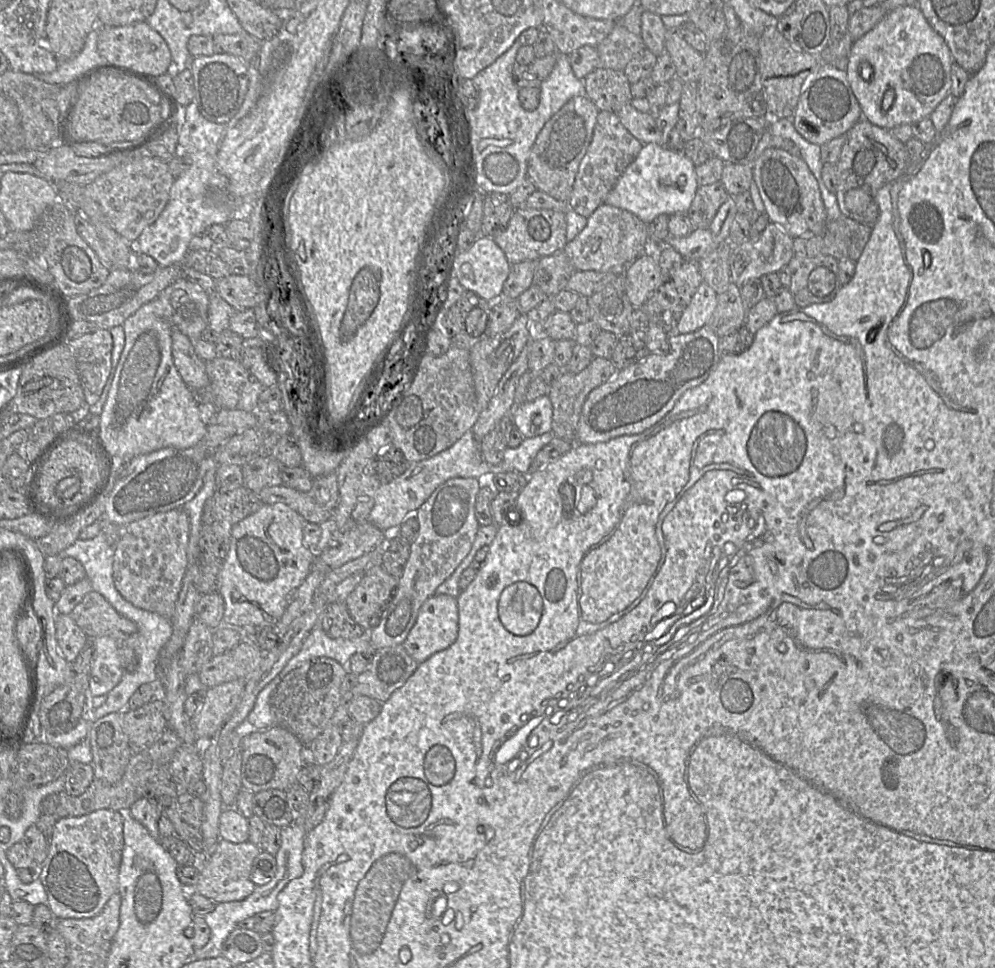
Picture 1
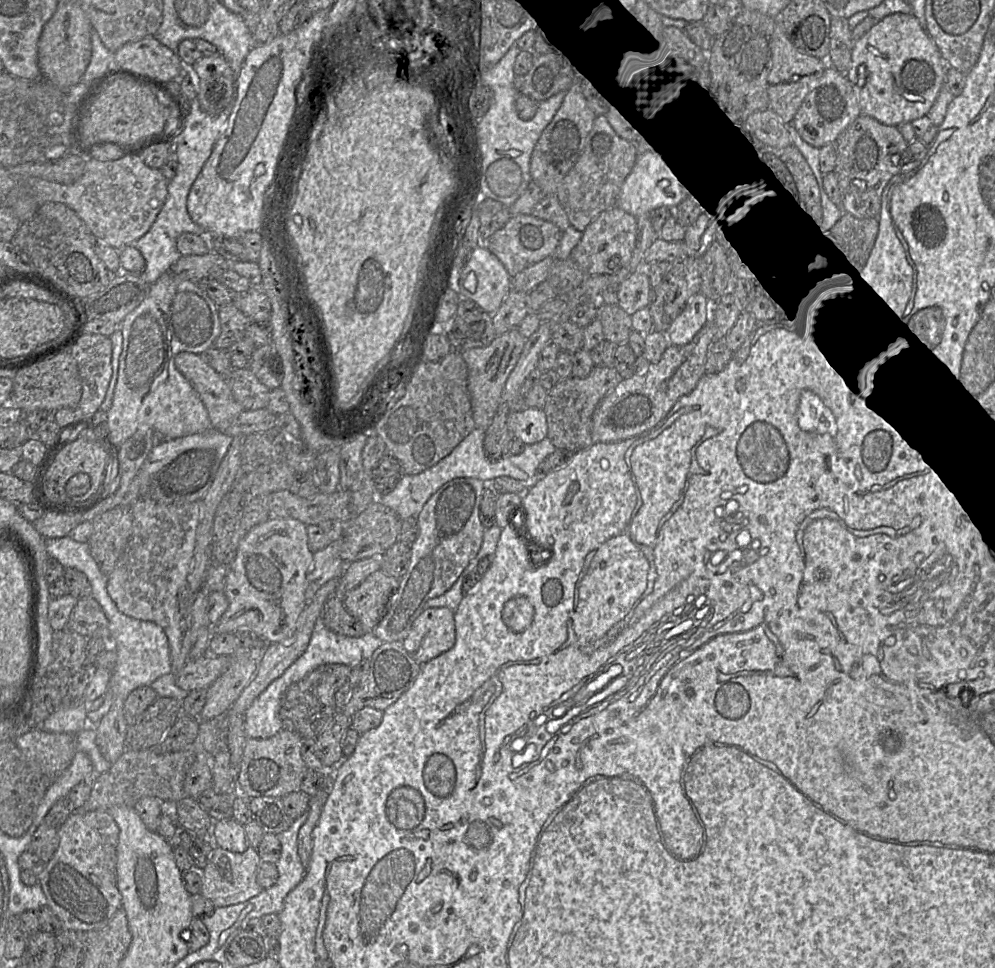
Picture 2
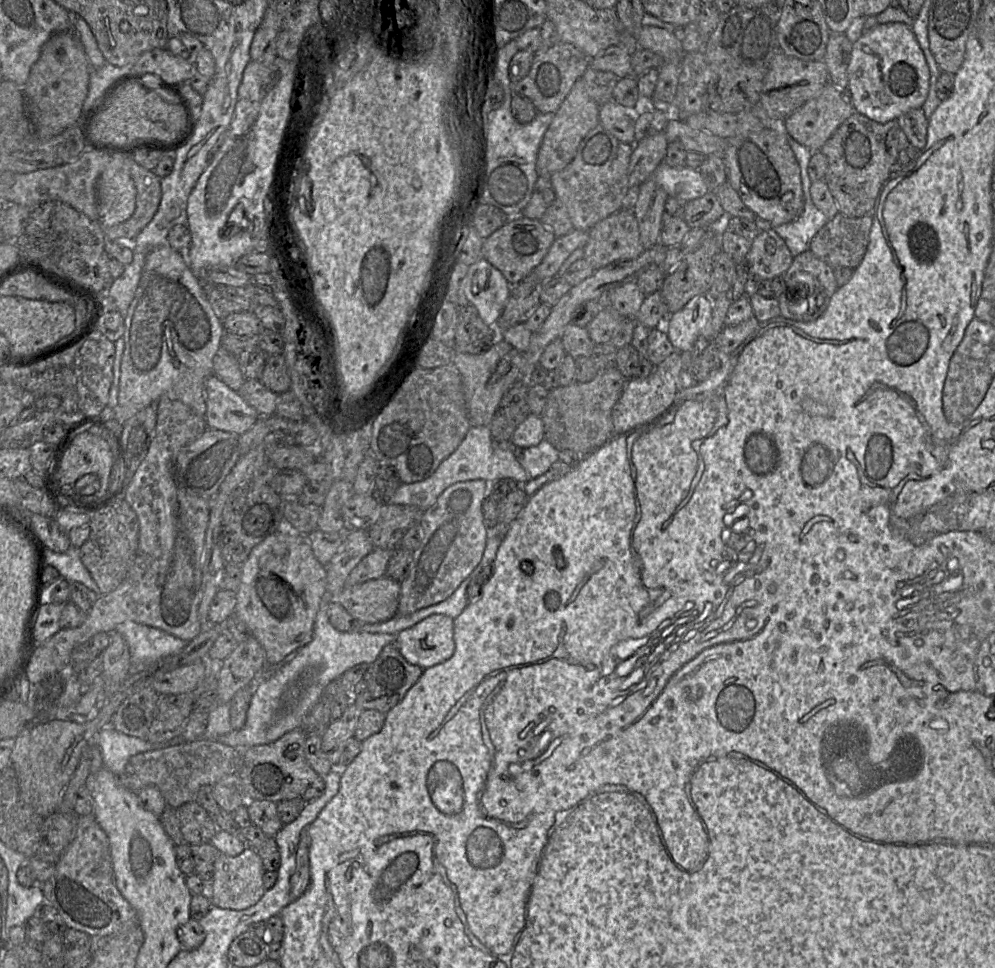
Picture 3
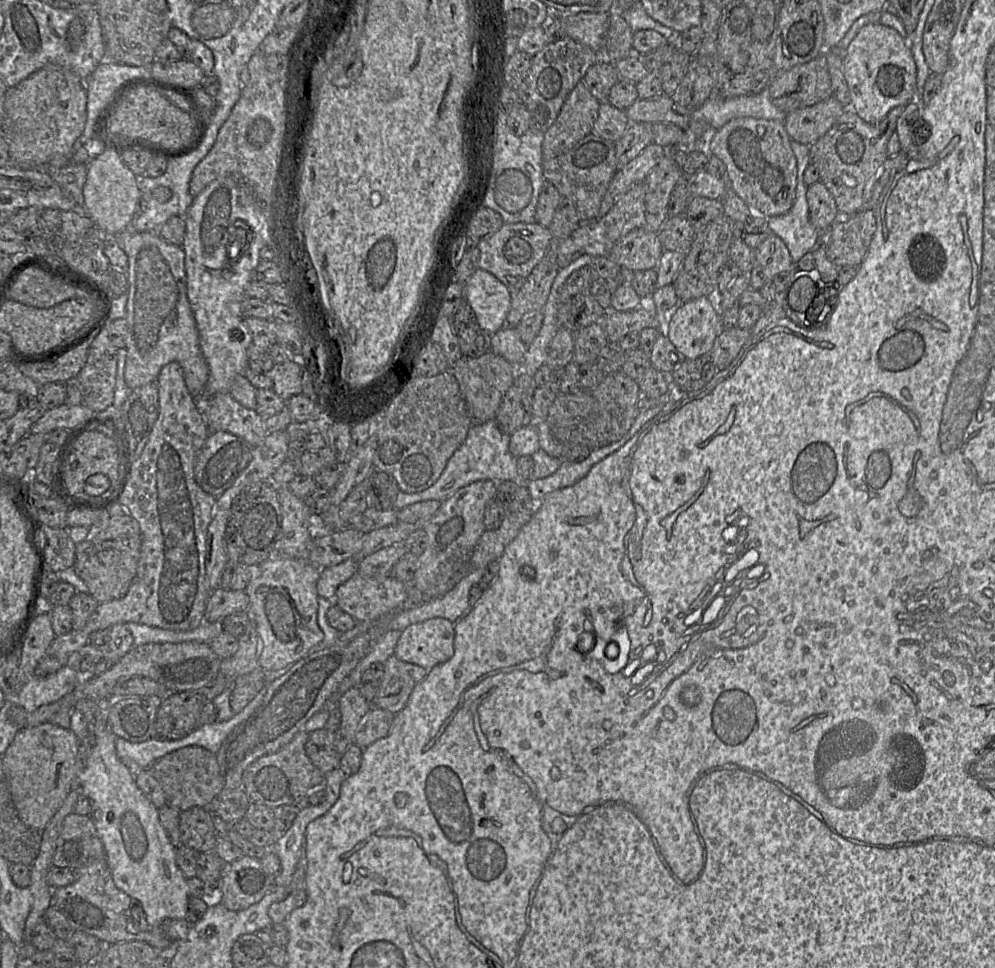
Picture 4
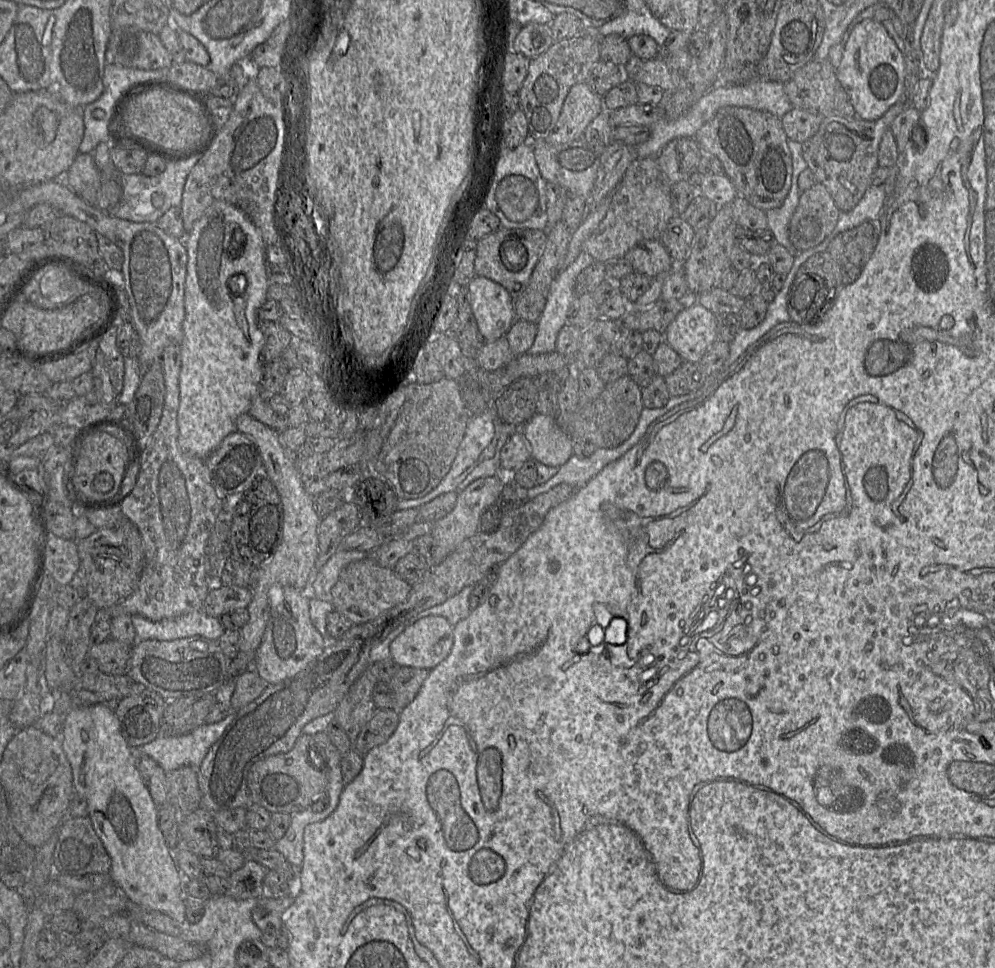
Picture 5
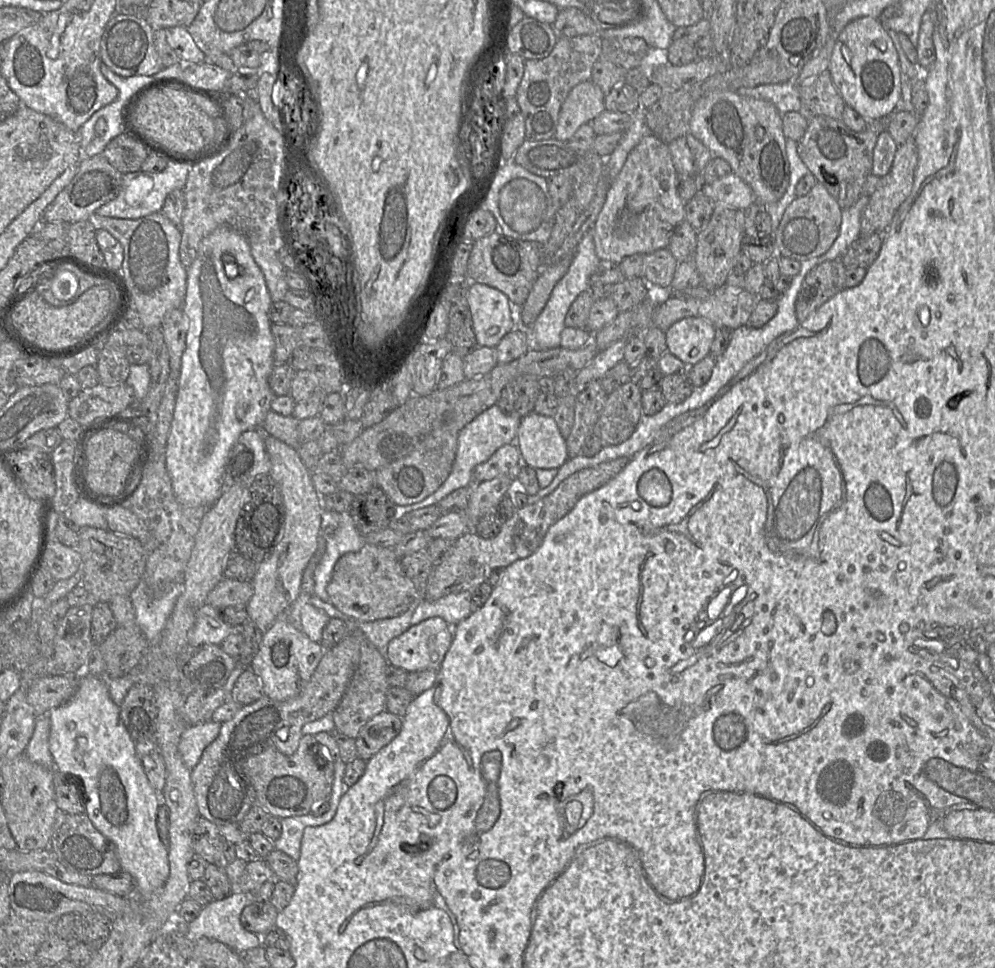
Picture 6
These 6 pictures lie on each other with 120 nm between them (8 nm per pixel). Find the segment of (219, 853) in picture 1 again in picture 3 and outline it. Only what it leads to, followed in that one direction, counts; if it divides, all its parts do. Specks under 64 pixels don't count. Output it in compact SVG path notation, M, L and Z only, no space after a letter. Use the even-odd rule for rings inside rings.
M246 849L235 857L220 853L214 862L214 874L206 895L213 906L222 909L244 910L255 905L265 892L263 876L265 869L256 850Z

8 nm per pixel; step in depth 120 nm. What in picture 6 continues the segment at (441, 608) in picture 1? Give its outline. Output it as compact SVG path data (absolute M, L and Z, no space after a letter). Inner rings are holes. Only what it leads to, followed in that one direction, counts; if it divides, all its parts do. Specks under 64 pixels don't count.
M432 617L411 626L406 632L392 639L388 644L389 665L406 672L437 670L440 668L453 641L453 627L439 617Z

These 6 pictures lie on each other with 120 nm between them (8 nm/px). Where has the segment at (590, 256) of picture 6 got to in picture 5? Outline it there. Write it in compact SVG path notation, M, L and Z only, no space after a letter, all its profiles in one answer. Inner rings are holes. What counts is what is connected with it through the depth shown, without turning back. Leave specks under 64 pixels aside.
M581 251L577 258L562 269L553 280L543 313L536 322L536 337L528 353L544 354L556 350L558 334L567 324L568 311L576 296L576 278L594 261L590 254Z

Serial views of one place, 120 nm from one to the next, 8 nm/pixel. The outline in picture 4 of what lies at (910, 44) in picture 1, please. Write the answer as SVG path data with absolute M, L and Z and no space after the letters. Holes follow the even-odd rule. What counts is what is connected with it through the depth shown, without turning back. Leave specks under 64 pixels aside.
M878 23L861 27L843 53L850 108L865 122L878 123L888 112L916 100L916 64L907 39Z

